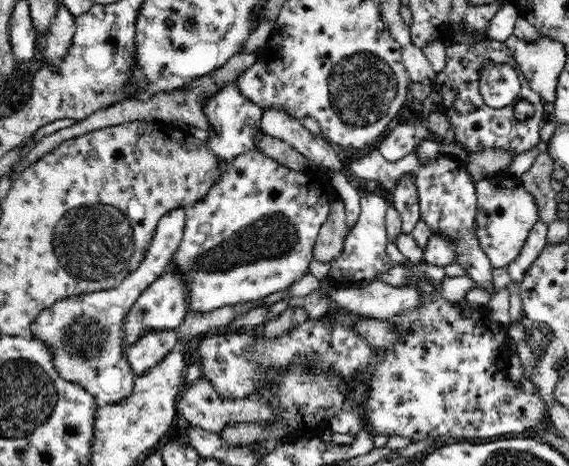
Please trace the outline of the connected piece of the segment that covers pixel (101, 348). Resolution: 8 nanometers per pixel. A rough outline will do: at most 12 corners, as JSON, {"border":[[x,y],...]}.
{"border":[[185,209],[119,287],[57,301],[27,331],[99,405],[133,393],[123,323],[167,273]]}

